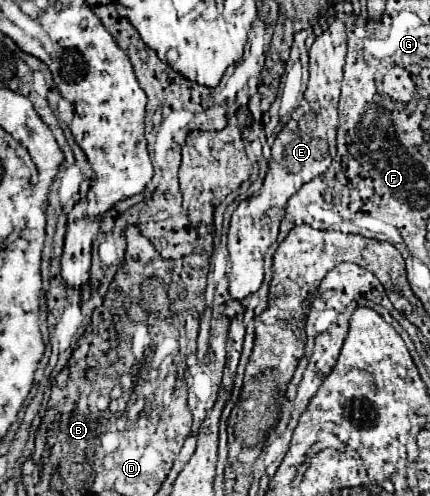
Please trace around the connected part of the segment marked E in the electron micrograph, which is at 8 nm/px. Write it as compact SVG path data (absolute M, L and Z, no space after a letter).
M335 19L327 31L323 31L309 49L309 83L301 105L293 111L289 123L277 135L271 151L269 171L257 197L241 201L231 217L229 227L229 295L233 299L245 299L255 293L263 283L263 255L277 239L279 223L285 215L285 205L303 183L325 173L331 165L331 143L337 135L337 99L343 79L347 51L347 31L341 19Z

